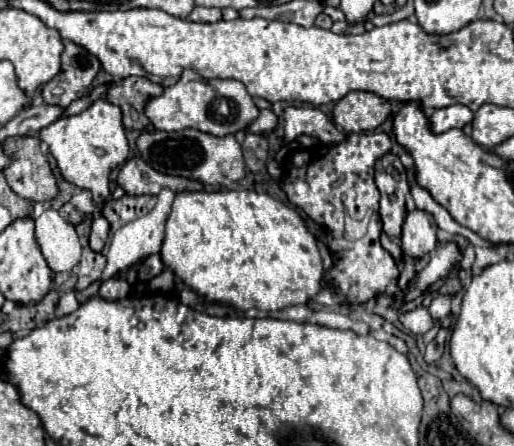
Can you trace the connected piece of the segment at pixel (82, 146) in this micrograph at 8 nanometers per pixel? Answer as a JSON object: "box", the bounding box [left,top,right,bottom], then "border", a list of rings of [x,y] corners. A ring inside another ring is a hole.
{"box":[40,98,128,252],"border":[[[106,98],[96,100],[86,112],[80,112],[78,116],[64,116],[52,122],[50,126],[40,130],[40,140],[50,146],[50,154],[56,158],[58,168],[62,176],[92,192],[94,212],[92,212],[92,232],[90,232],[90,248],[94,252],[100,252],[106,244],[110,224],[106,224],[106,218],[102,216],[102,204],[110,196],[108,190],[108,174],[112,168],[120,166],[128,158],[128,142],[122,126],[122,112],[118,106],[110,104]]]}

